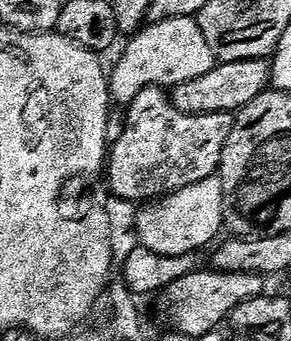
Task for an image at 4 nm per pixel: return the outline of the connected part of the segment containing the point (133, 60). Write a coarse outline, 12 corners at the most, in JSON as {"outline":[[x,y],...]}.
{"outline":[[191,16],[149,23],[110,68],[113,101],[218,63]]}

